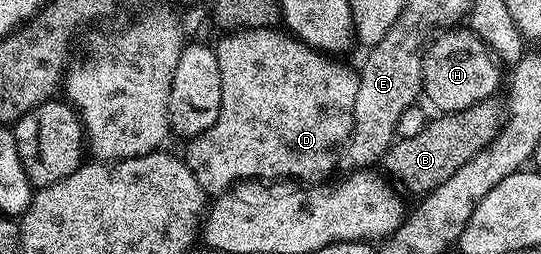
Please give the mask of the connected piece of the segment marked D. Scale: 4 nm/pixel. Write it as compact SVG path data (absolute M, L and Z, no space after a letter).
M270 26L235 31L214 44L221 69L221 113L205 133L186 140L187 152L181 155L193 177L197 177L197 185L208 196L218 197L244 181L291 180L303 185L323 181L331 170L336 170L337 152L351 136L358 74L304 46L284 30L275 30Z

